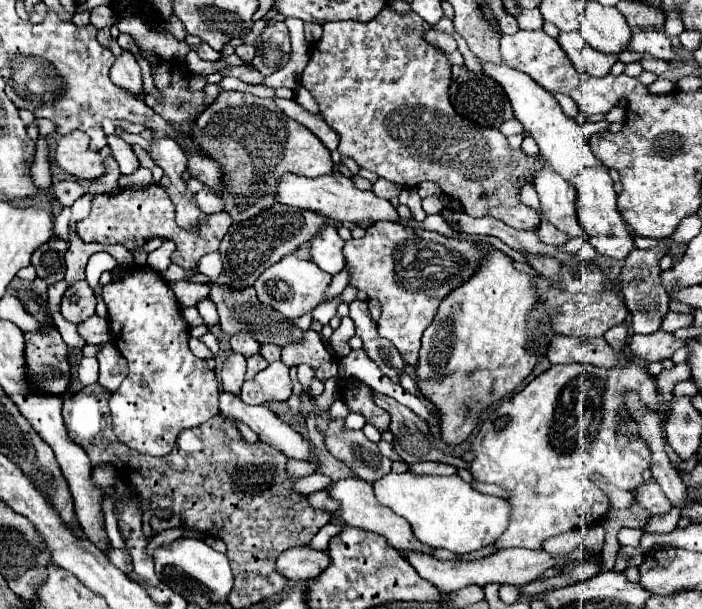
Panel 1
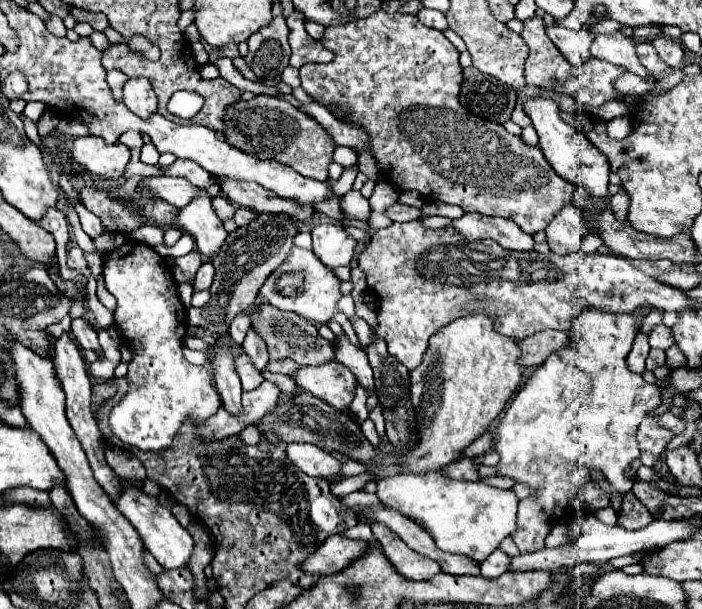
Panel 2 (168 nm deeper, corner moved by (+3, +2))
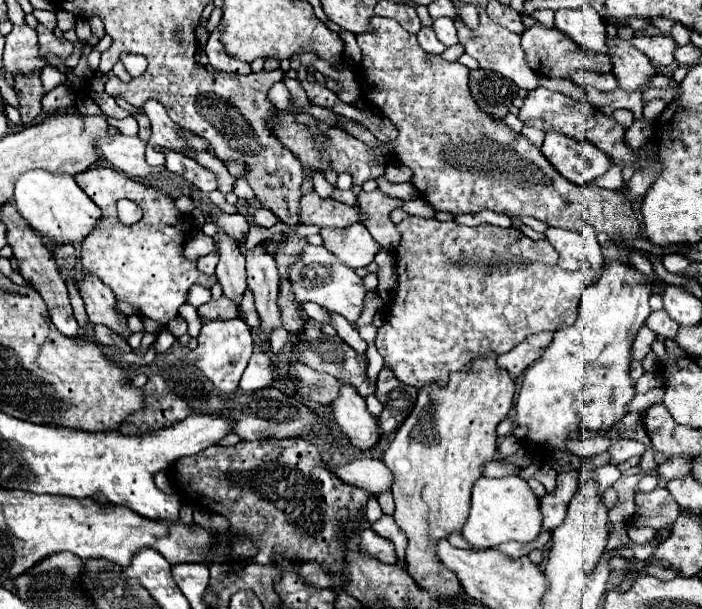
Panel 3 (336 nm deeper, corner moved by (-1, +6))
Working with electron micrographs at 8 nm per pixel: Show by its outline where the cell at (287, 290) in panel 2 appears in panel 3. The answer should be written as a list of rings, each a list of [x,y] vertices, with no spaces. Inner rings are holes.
[[[310,243],[304,245],[304,249],[296,255],[296,263],[288,267],[288,281],[290,281],[290,293],[296,303],[302,305],[306,301],[312,301],[326,307],[332,313],[346,317],[350,323],[358,321],[366,295],[362,279],[354,273],[354,269],[338,263],[326,247]]]

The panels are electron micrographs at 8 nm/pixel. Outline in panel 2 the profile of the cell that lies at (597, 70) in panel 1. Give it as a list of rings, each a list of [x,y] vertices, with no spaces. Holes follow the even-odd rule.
[[[550,25],[546,27],[546,35],[552,39],[552,43],[560,49],[560,53],[574,65],[580,67],[590,59],[590,45],[592,45],[592,37],[594,33],[590,29],[566,29],[560,25]]]

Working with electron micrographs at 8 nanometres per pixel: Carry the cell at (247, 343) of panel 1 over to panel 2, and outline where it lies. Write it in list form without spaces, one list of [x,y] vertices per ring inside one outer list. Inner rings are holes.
[[[250,311],[248,313],[238,313],[232,319],[232,323],[230,323],[230,337],[232,337],[232,341],[240,345],[244,341],[244,337],[246,337],[248,329],[250,329]]]

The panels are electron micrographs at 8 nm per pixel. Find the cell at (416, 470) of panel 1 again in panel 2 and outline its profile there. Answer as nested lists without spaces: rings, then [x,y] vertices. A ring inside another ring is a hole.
[[[468,457],[458,459],[456,463],[448,465],[444,469],[444,473],[446,473],[446,477],[458,479],[458,481],[478,481],[480,479],[478,469],[476,469],[476,463],[472,459],[468,459]]]

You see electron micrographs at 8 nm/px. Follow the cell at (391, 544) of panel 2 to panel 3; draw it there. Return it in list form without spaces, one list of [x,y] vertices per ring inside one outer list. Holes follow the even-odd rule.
[[[382,515],[382,517],[372,525],[372,529],[374,529],[380,537],[384,537],[384,539],[388,539],[388,541],[394,543],[398,563],[400,563],[400,565],[406,565],[406,547],[408,547],[408,541],[406,541],[404,531],[396,525],[394,517],[392,517],[392,515]]]

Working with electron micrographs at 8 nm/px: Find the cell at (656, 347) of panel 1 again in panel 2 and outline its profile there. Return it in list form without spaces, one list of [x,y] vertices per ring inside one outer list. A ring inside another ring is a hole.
[[[664,323],[656,325],[656,329],[652,329],[652,331],[650,331],[648,339],[650,339],[650,347],[668,349],[670,345],[674,345],[674,337],[672,337],[672,331],[670,331],[670,329],[668,329]]]

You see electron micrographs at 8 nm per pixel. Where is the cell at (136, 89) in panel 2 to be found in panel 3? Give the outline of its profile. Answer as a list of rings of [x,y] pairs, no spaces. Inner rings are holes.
[[[148,99],[140,109],[148,115],[148,119],[152,123],[152,135],[148,139],[150,147],[160,145],[160,147],[166,147],[172,151],[182,151],[186,147],[196,149],[196,151],[208,151],[210,149],[208,143],[204,143],[204,139],[196,137],[190,131],[184,131],[184,137],[176,137],[178,125],[168,117],[168,113],[160,101]]]

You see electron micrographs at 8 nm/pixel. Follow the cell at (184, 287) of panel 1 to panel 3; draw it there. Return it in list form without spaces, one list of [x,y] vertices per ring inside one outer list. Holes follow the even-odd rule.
[[[216,251],[208,253],[206,257],[200,257],[198,261],[198,269],[206,275],[214,275],[214,269],[216,269]]]

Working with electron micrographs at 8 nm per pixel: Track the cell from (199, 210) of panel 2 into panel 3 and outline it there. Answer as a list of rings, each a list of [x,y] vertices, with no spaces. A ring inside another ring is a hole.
[[[220,231],[216,237],[216,251],[220,255],[220,261],[216,267],[216,277],[224,289],[224,295],[232,297],[232,301],[236,301],[240,305],[242,293],[246,291],[244,255],[240,253],[236,239],[226,235],[224,231]]]

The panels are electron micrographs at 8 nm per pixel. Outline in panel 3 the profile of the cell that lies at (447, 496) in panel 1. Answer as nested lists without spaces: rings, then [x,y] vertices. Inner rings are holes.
[[[516,475],[488,479],[480,477],[472,489],[472,505],[466,523],[462,525],[462,537],[474,549],[488,549],[496,547],[506,541],[520,541],[530,543],[542,531],[542,515],[538,497],[532,493],[528,483]]]

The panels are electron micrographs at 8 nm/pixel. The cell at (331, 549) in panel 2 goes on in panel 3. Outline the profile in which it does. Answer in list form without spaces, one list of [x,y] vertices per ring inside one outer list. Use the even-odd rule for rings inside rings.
[[[360,529],[360,545],[358,549],[362,553],[368,553],[370,557],[382,561],[382,563],[396,563],[396,553],[392,549],[392,543],[384,537],[376,535],[372,529]]]

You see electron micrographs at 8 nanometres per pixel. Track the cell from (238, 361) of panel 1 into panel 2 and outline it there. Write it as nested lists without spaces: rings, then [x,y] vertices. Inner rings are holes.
[[[248,355],[236,357],[236,369],[242,379],[242,391],[252,391],[260,385],[260,381],[264,381],[262,373],[252,365],[252,361],[248,361]]]

